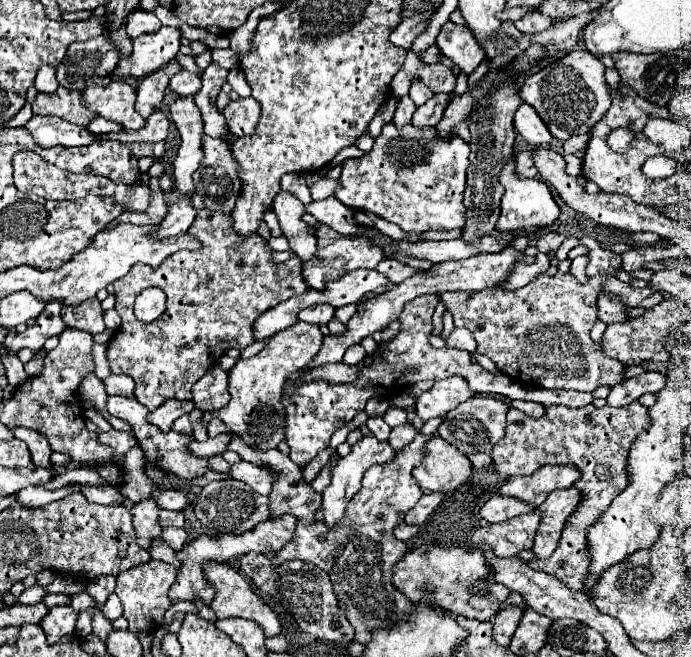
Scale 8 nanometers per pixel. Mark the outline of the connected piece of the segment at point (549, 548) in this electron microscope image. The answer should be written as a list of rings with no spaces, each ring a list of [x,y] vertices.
[[[576,488],[554,490],[552,494],[548,494],[546,502],[538,508],[538,512],[542,512],[542,520],[536,530],[536,538],[532,546],[536,558],[548,558],[556,550],[562,528],[568,516],[576,510],[580,498],[582,494]]]

